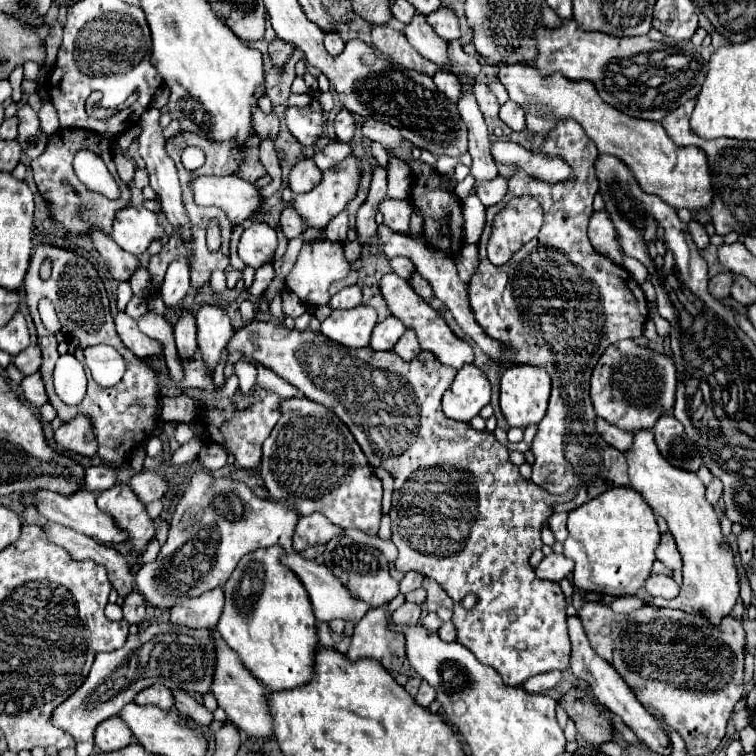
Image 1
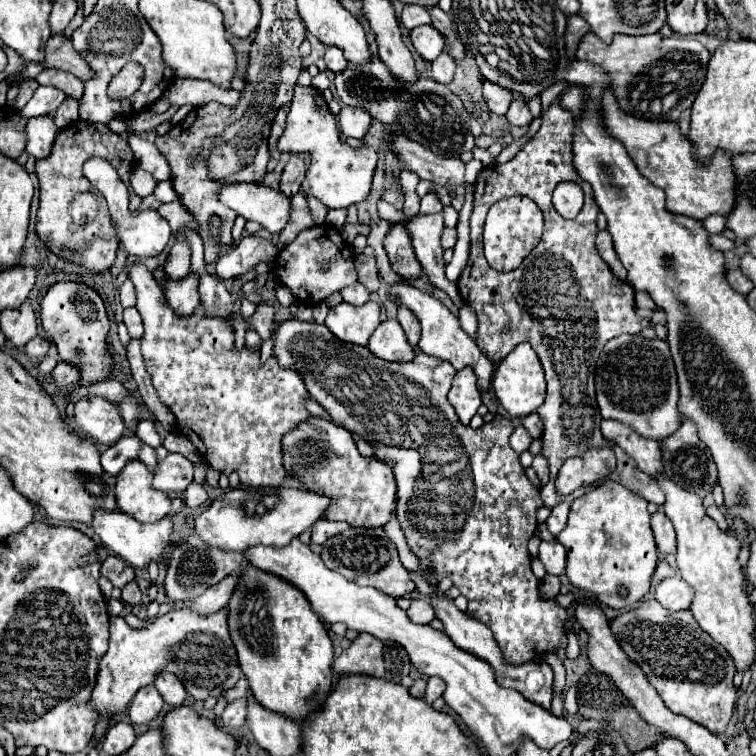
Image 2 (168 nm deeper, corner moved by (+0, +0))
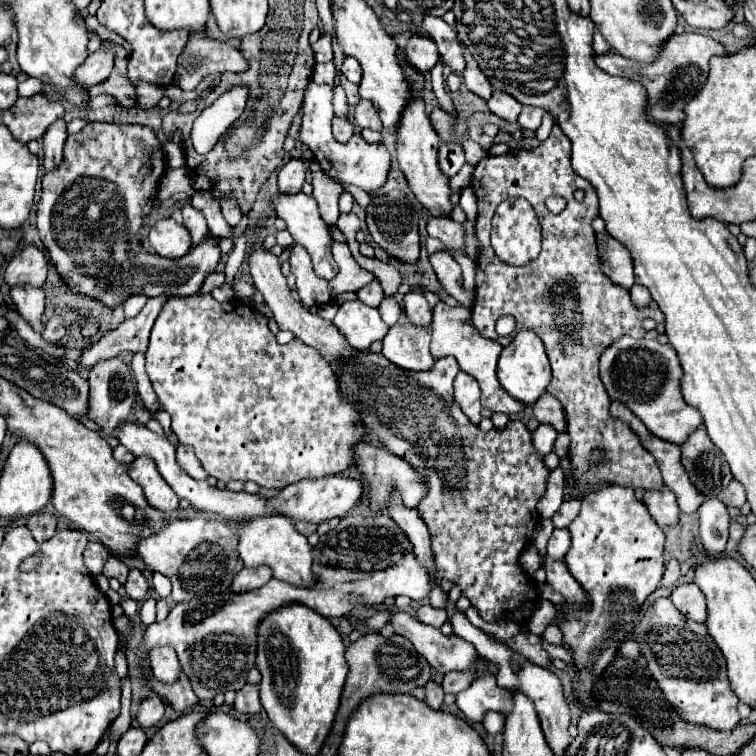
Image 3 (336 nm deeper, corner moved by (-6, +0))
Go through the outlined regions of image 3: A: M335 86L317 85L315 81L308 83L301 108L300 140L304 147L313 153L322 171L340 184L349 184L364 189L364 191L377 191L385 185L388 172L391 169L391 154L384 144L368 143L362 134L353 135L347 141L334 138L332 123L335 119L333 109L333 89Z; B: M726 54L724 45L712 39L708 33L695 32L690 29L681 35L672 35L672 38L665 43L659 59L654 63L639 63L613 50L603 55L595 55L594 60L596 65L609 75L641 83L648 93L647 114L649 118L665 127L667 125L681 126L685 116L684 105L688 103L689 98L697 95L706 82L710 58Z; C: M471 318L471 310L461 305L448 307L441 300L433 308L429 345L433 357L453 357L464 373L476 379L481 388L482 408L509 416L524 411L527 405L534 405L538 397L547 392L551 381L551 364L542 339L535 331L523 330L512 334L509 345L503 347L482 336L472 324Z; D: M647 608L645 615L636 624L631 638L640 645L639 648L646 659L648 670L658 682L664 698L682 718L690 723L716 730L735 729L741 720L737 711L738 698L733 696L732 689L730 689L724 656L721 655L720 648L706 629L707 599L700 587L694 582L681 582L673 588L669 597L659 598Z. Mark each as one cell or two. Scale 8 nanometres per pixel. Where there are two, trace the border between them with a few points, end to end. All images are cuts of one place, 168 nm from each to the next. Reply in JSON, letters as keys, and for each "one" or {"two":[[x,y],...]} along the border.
{"A":"one","B":"one","C":{"two":[[503,347],[496,360],[498,382],[507,392],[526,406]]},"D":{"two":[[669,597],[669,600],[691,622],[704,623]]}}

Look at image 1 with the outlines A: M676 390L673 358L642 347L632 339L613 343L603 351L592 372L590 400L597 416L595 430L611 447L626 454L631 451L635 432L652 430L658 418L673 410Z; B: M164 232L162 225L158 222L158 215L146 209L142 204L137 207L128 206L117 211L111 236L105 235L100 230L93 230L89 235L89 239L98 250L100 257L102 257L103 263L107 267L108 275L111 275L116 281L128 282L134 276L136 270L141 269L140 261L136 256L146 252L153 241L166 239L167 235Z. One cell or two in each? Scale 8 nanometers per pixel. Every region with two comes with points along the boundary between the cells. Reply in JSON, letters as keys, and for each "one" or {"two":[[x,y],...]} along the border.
{"A":{"two":[[597,418],[604,418],[616,426],[633,433]]},"B":{"two":[[111,236],[119,246],[135,256]]}}

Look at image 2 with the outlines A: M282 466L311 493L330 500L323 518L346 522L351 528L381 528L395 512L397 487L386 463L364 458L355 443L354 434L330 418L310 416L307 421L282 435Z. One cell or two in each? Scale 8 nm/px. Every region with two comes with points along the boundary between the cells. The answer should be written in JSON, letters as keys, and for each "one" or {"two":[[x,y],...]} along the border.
{"A":"one"}

